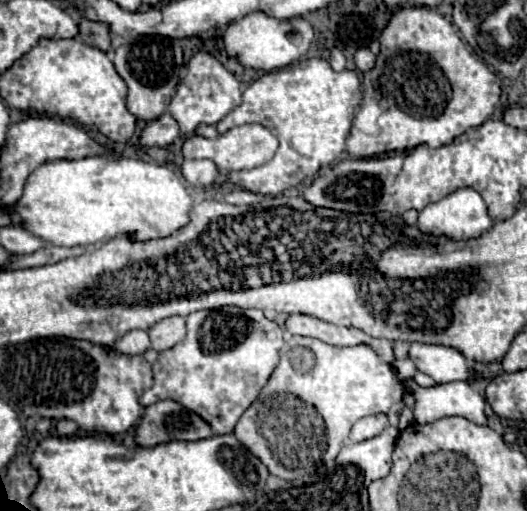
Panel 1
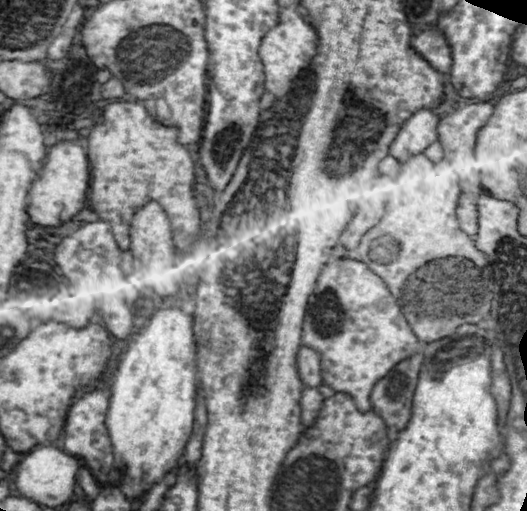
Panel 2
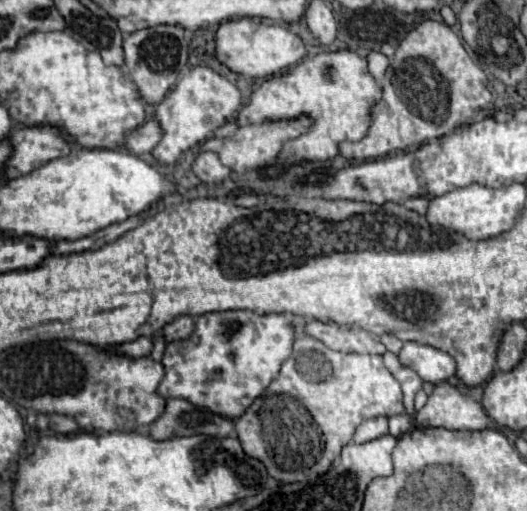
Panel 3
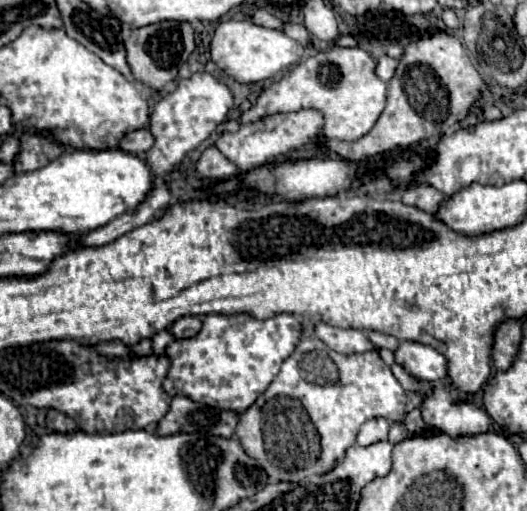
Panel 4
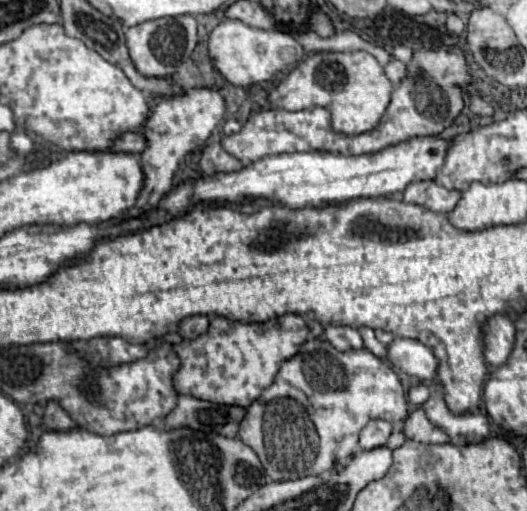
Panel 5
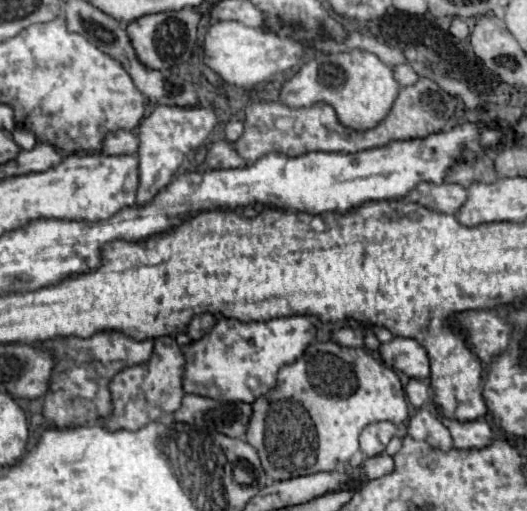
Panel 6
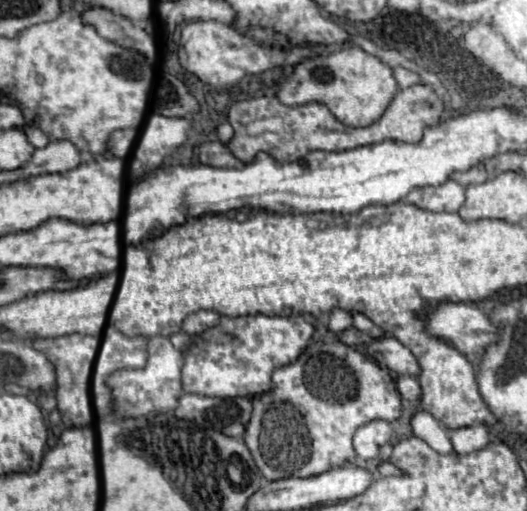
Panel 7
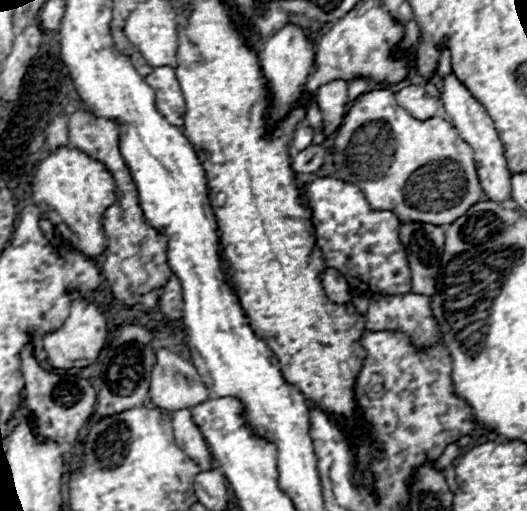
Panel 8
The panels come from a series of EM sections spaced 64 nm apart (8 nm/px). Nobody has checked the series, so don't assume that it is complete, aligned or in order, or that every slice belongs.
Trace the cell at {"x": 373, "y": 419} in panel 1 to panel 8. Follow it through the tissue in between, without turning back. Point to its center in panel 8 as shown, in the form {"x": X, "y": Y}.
{"x": 421, "y": 106}

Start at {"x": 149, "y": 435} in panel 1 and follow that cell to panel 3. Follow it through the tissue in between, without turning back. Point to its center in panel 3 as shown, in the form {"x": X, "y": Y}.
{"x": 180, "y": 419}

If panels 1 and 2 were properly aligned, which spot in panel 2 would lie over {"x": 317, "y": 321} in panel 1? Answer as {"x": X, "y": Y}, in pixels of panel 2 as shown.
{"x": 349, "y": 225}

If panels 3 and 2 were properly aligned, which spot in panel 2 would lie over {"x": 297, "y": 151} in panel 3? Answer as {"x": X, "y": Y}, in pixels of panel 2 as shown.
{"x": 171, "y": 190}

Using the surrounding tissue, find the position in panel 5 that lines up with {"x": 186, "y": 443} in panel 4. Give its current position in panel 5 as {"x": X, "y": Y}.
{"x": 186, "y": 443}

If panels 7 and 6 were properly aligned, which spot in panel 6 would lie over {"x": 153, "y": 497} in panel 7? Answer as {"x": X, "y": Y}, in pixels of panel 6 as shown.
{"x": 162, "y": 497}

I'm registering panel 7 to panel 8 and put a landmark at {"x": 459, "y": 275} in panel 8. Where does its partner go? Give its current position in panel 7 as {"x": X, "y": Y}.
{"x": 196, "y": 442}

